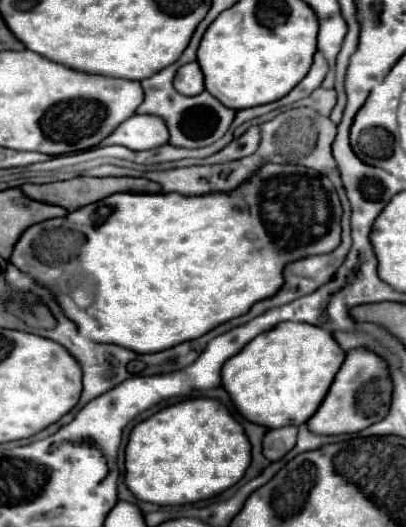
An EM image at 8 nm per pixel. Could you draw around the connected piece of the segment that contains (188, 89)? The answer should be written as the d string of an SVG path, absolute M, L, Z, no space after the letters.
M197 61L183 65L177 75L175 75L175 89L181 95L199 95L201 91L205 91L205 83L203 83L203 71L199 67Z

